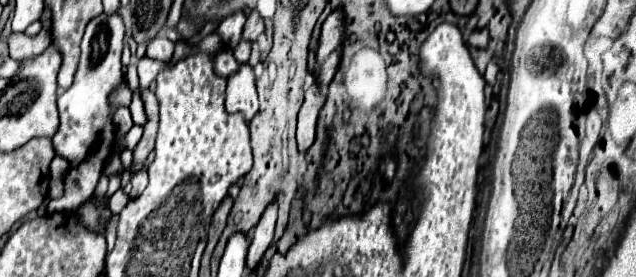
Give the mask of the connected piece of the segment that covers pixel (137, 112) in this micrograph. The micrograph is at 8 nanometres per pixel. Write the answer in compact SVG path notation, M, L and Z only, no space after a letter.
M139 89L135 90L132 94L133 102L129 106L131 110L131 116L133 116L133 124L145 124L147 122L147 116L145 116L145 110L143 110L143 102L141 102L141 96L139 96Z

